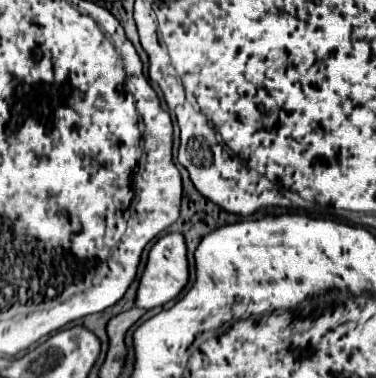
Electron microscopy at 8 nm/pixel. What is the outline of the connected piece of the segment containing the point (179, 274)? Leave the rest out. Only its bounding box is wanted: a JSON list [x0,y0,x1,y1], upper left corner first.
[134,234,188,310]

